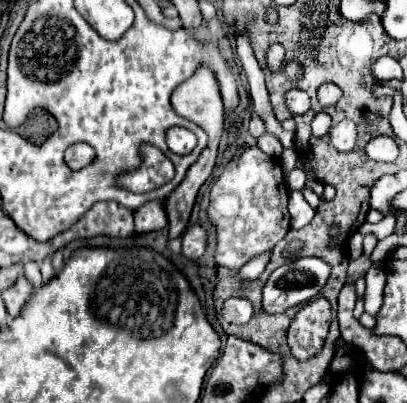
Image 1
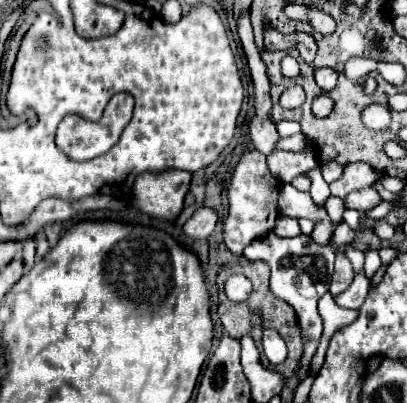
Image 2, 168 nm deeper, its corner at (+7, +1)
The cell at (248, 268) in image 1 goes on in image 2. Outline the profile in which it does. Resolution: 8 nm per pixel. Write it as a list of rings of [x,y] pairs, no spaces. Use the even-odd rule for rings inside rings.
[[[280,215],[280,217],[276,219],[274,233],[280,235],[280,237],[292,237],[292,235],[298,235],[298,233],[300,233],[298,221],[292,219],[292,217],[284,217],[284,215]]]

